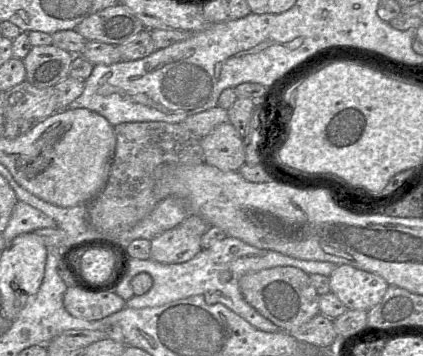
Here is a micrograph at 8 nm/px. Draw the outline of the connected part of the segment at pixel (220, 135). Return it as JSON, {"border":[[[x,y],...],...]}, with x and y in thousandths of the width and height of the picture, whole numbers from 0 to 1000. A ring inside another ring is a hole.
{"border":[[[544,343],[513,351],[475,390],[482,455],[527,483],[563,480],[579,461],[574,388]]]}

